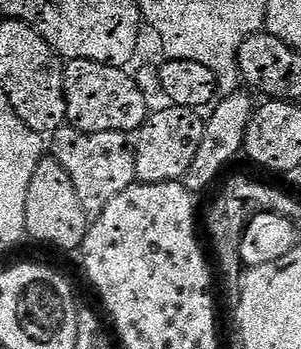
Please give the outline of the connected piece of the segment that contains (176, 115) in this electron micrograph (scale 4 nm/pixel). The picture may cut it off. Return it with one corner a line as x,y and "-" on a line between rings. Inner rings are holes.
158,109
150,112
135,133
137,181
150,185
164,181
181,181
203,140
205,121
195,109

